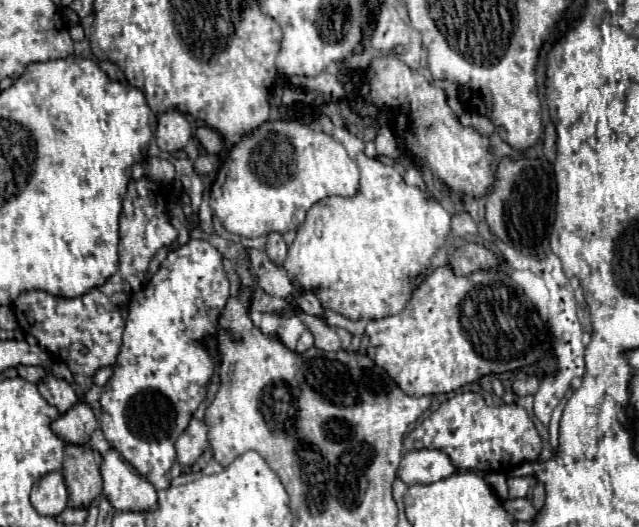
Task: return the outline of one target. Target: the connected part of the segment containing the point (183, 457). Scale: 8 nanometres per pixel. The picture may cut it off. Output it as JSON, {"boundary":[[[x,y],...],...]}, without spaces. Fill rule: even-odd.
{"boundary":[[[192,418],[188,428],[176,440],[176,460],[182,466],[192,466],[208,448],[208,430],[202,420]]]}

